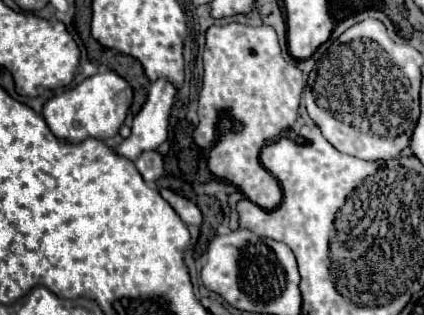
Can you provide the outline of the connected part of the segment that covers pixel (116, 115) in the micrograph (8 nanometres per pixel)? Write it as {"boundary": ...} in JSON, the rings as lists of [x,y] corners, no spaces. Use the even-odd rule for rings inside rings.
{"boundary":[[[104,71],[94,77],[84,79],[80,85],[64,91],[58,97],[52,97],[44,103],[42,117],[50,131],[60,139],[68,143],[80,143],[80,137],[92,137],[106,141],[114,137],[120,129],[120,125],[126,119],[126,113],[132,103],[132,87],[128,81],[124,81],[114,71]]]}

